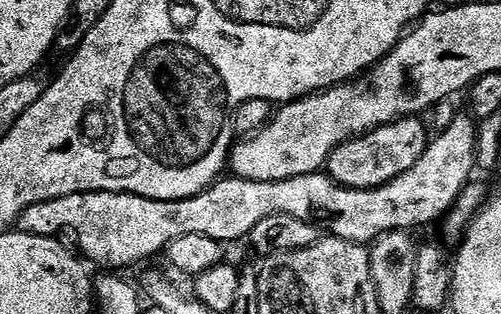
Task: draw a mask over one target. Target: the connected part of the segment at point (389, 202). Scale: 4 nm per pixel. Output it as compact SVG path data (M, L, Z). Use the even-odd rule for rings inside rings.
M460 113L448 129L437 132L427 142L416 165L400 177L370 189L345 187L331 175L313 171L280 181L222 177L200 193L176 201L160 201L123 191L81 191L26 207L16 227L25 235L51 237L61 236L61 231L71 231L78 242L77 250L91 264L102 267L98 269L134 267L153 255L161 256L172 241L192 233L229 245L237 239L245 240L264 217L272 215L307 219L333 238L369 245L389 231L410 231L445 220L460 193L472 182L470 174L476 171L478 128L479 124L469 114Z

